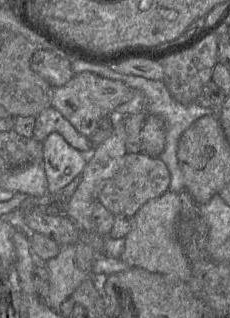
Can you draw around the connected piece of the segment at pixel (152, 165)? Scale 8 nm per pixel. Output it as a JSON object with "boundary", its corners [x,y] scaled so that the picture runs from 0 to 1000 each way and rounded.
{"boundary":[[[622,478],[552,481],[513,541],[443,585],[426,632],[496,676],[583,682],[622,642],[735,597],[739,566],[739,541],[691,494],[661,494]]]}

